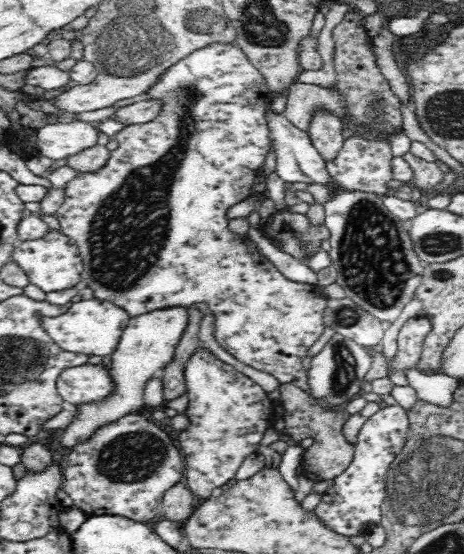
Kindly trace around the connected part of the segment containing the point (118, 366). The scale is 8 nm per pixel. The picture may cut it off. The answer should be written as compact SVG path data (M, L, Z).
M175 305L175 307L155 309L129 320L117 344L117 349L106 361L107 368L114 379L113 393L100 402L77 406L78 418L65 428L65 433L61 437L63 447L73 448L79 441L85 441L87 437L91 437L95 429L100 429L108 425L107 423L113 423L124 415L133 414L133 411L143 407L143 387L155 375L157 369L161 369L165 363L169 363L174 358L177 344L189 325L188 309L188 306Z

